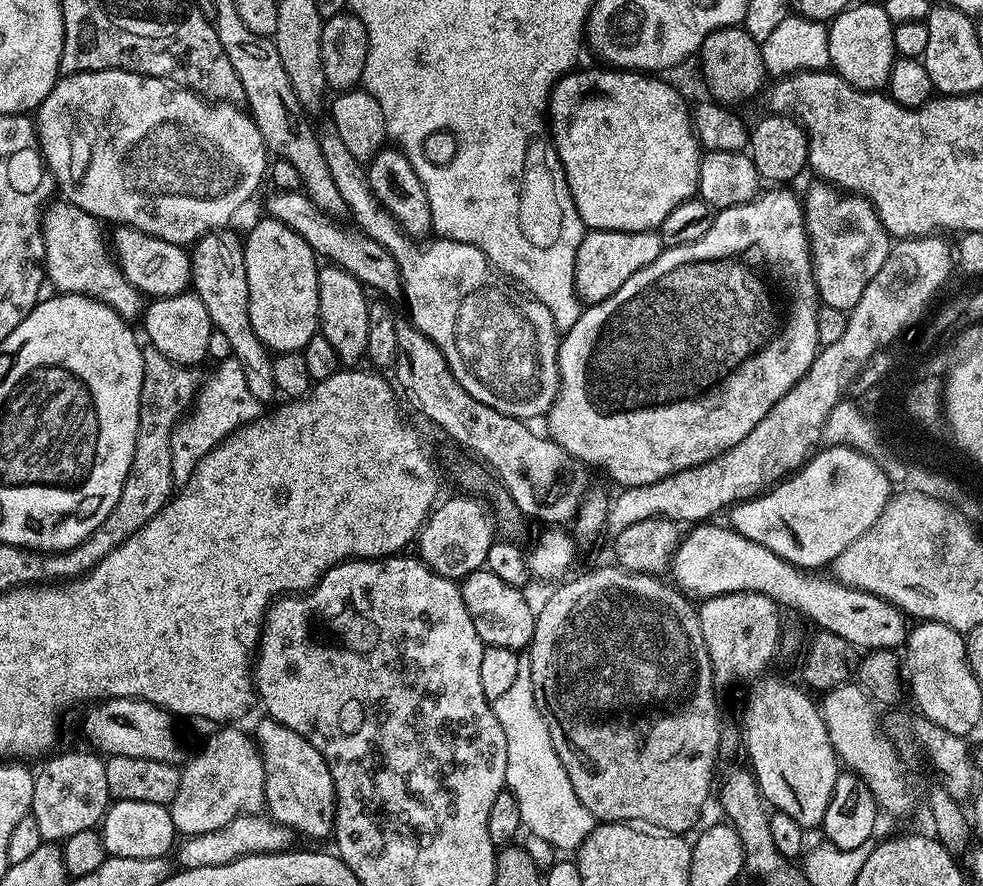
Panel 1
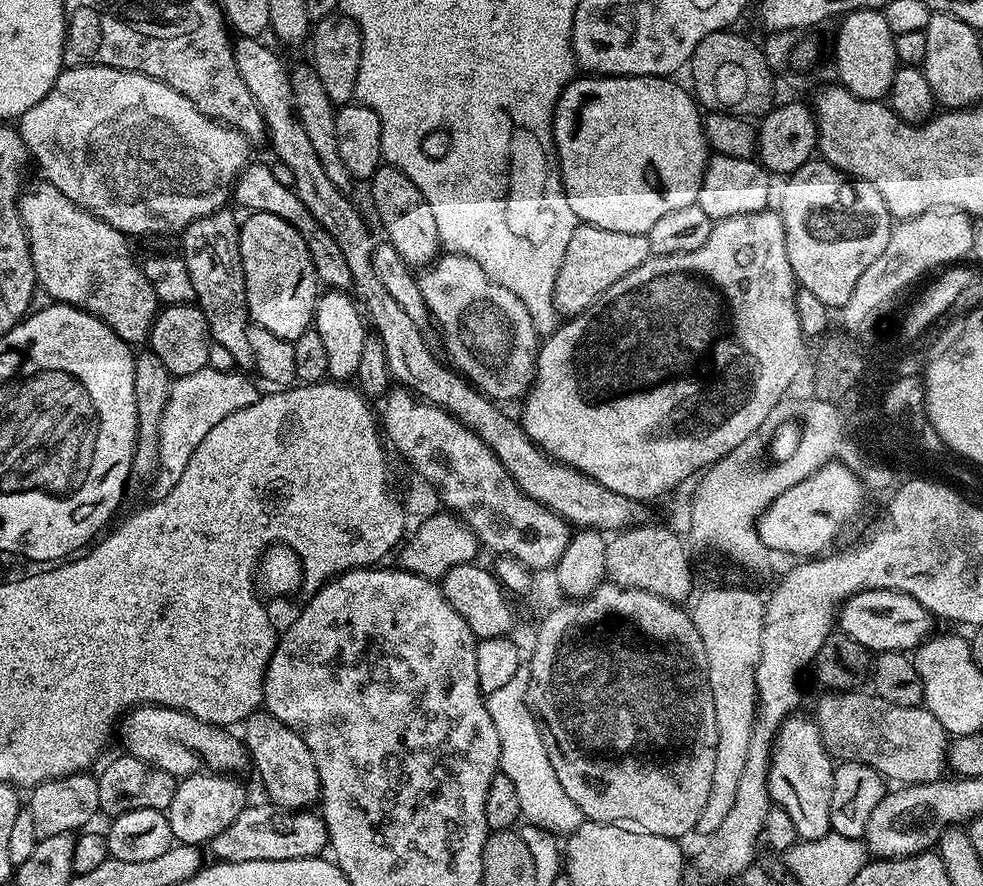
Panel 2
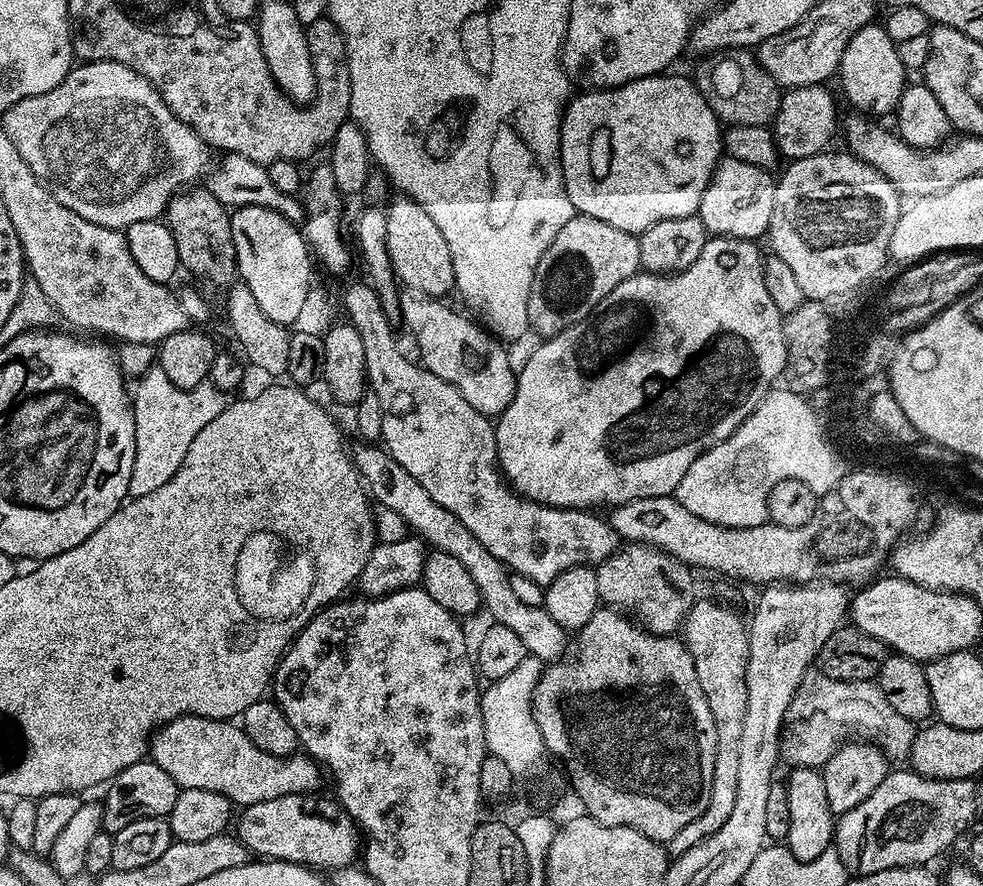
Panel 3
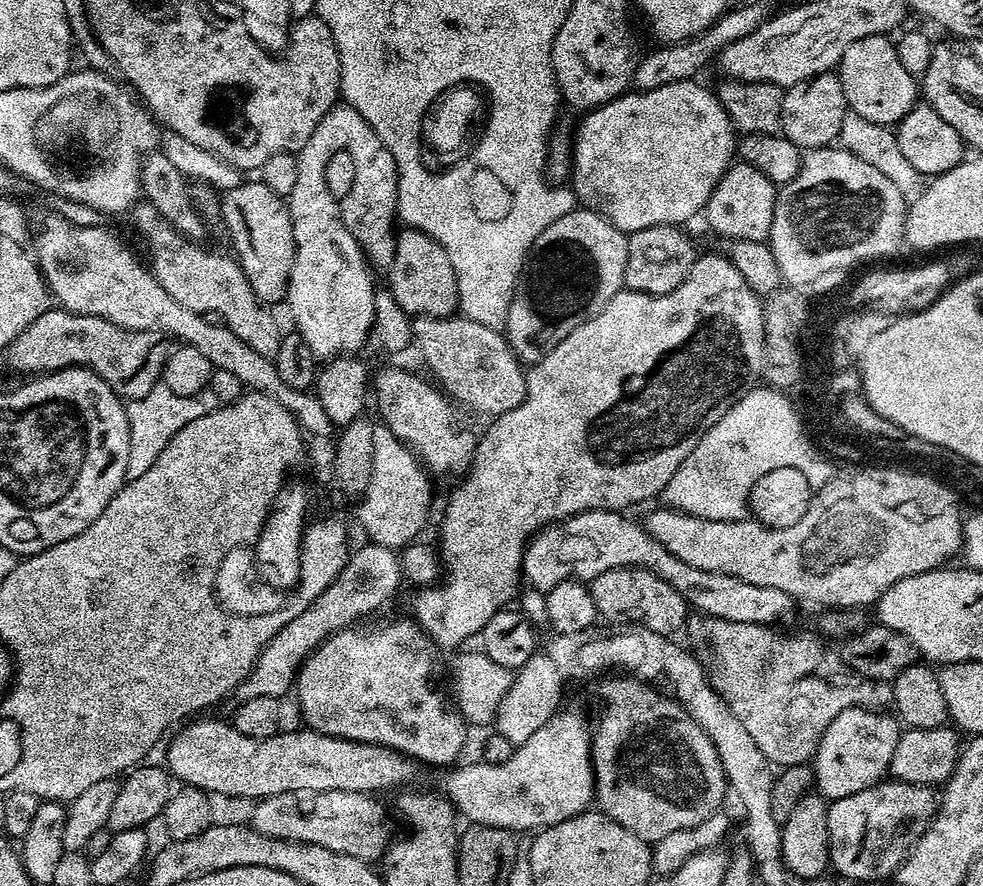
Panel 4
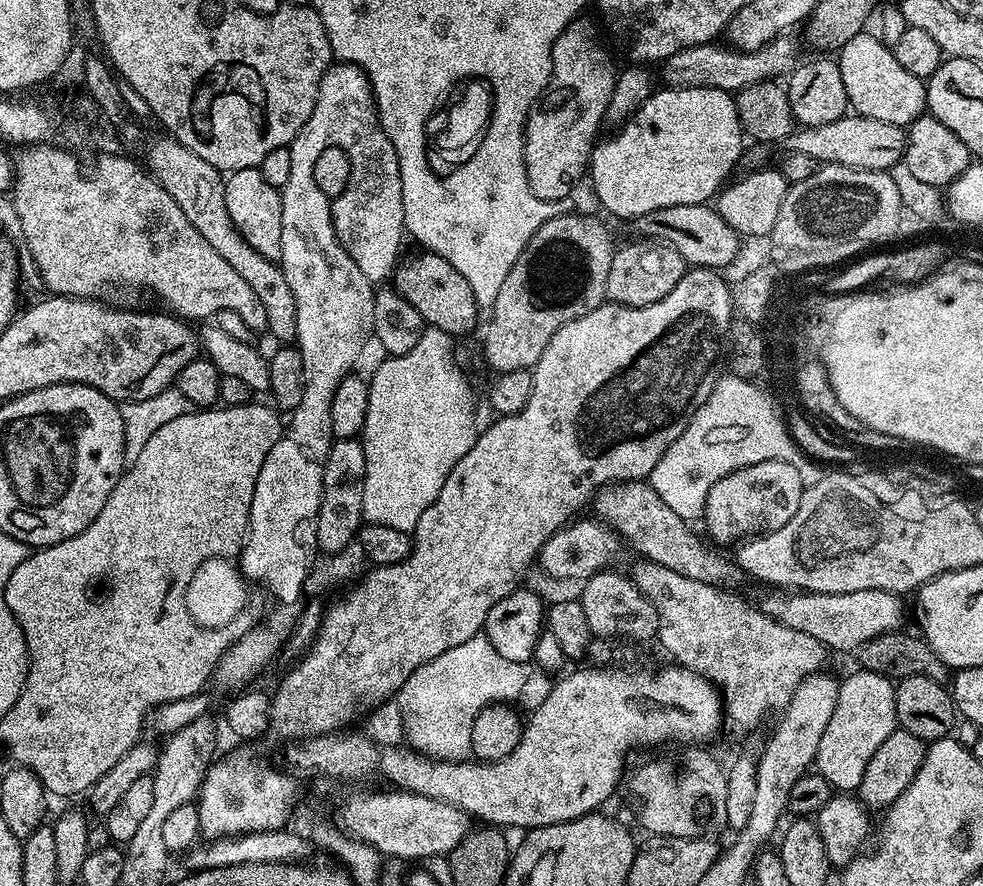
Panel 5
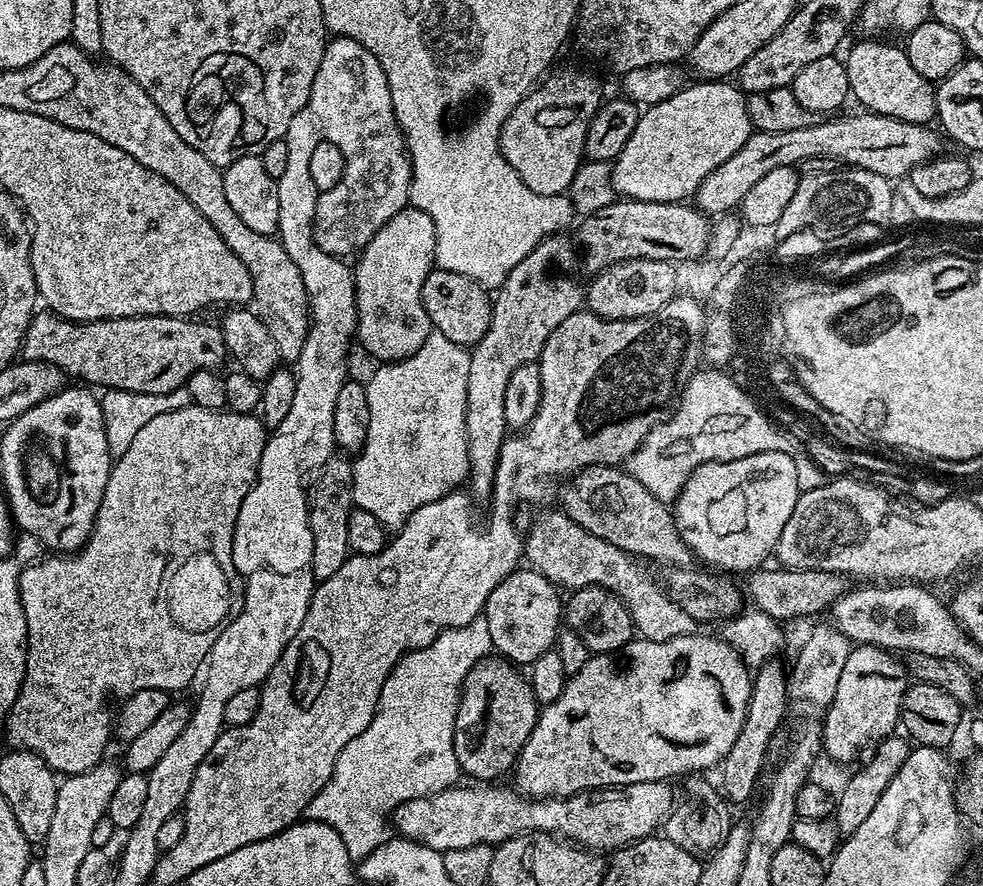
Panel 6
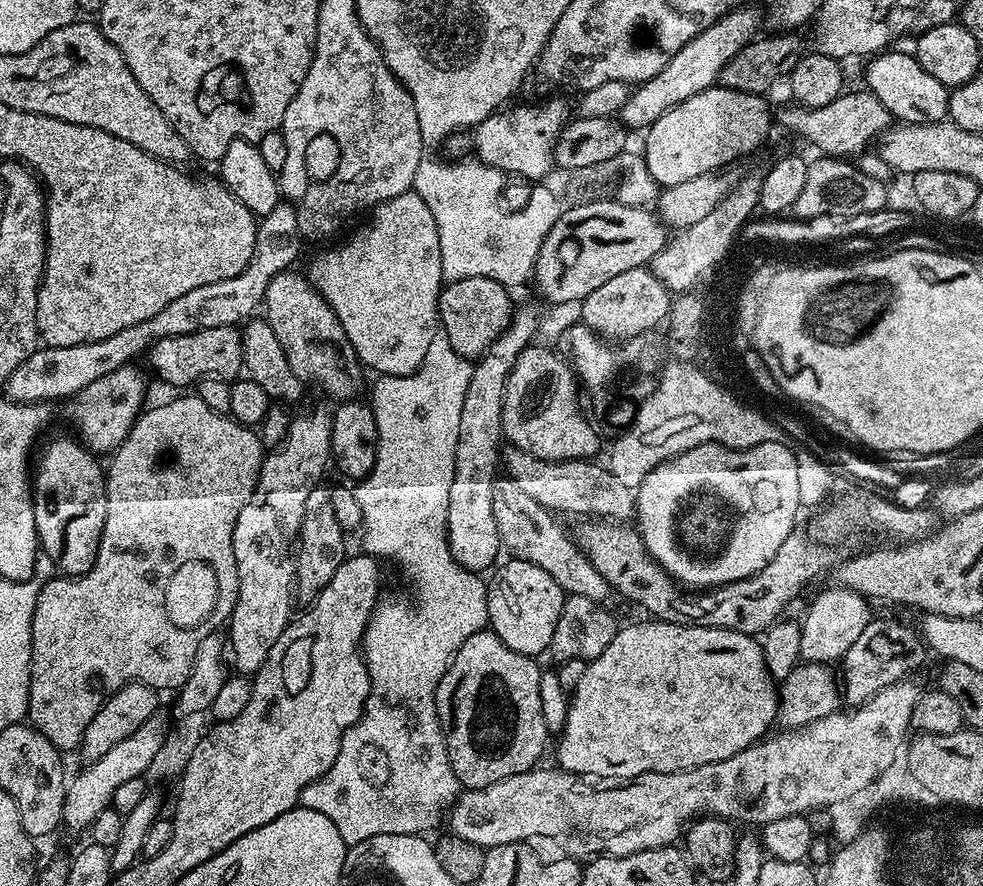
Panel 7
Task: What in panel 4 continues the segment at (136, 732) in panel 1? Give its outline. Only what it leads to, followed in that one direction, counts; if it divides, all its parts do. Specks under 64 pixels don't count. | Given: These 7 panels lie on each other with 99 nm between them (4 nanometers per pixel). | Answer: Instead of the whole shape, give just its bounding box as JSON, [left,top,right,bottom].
[166,718,418,802]

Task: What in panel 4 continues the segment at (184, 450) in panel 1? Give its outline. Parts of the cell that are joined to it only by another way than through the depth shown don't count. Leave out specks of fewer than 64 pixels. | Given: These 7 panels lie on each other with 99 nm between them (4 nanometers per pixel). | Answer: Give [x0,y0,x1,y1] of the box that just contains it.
[126,382,221,480]

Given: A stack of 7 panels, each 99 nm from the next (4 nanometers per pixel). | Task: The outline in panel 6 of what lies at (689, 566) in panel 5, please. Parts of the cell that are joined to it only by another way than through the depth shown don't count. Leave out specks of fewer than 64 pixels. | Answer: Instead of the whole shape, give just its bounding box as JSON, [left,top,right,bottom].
[560,464,849,622]

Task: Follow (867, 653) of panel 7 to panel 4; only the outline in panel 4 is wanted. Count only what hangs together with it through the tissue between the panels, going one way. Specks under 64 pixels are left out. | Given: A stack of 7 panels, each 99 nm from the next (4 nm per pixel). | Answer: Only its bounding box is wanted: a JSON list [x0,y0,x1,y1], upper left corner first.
[814,708,902,801]

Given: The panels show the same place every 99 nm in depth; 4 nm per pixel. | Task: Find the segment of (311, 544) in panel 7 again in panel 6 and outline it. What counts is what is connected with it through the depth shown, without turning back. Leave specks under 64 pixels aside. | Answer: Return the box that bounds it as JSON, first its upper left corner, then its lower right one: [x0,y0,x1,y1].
[308,454,353,581]

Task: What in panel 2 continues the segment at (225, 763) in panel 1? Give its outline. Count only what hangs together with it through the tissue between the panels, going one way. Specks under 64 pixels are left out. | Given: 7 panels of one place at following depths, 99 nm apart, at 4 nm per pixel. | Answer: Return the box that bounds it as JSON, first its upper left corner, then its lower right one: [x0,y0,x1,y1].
[166,772,250,846]

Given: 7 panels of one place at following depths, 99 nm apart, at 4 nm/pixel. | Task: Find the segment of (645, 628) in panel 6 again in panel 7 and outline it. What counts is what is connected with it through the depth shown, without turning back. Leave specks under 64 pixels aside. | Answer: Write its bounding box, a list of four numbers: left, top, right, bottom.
[494,477,613,602]

